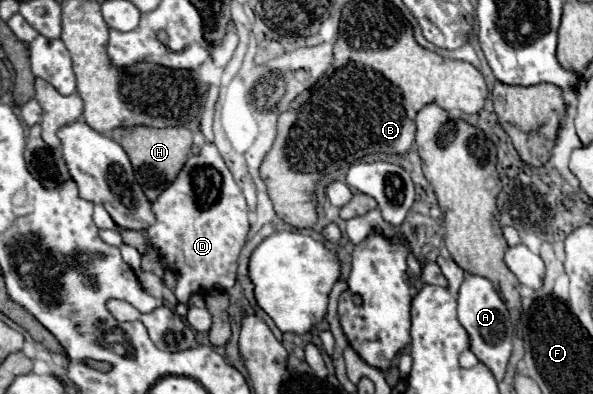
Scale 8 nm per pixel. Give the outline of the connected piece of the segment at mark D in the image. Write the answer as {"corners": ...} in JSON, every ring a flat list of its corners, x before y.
{"corners":[[202,144,198,156,188,156,176,180,152,202,152,210,158,220,146,232,160,262,176,272,176,314,186,316,188,300,194,294,234,286,238,256,250,226,248,204,214,144]]}

